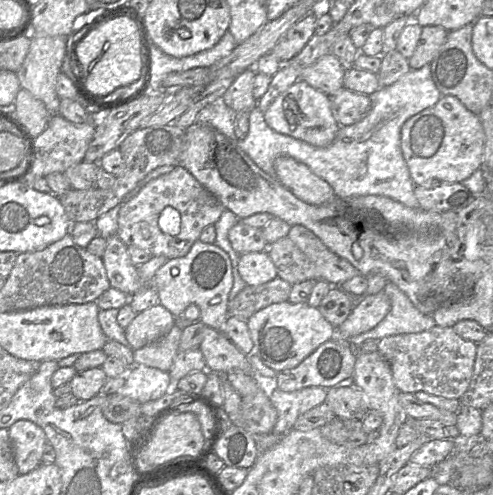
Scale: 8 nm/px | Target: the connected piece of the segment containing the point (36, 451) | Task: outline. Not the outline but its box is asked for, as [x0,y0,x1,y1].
[9,420,47,475]

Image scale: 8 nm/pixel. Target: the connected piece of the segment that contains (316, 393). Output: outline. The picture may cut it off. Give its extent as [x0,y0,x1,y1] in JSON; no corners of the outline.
[268,386,327,436]

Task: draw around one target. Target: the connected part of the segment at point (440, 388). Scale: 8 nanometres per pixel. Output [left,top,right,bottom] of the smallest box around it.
[378,326,477,399]

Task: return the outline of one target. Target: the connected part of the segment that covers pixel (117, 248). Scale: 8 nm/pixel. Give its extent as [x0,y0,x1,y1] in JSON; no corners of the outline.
[102,235,149,296]

